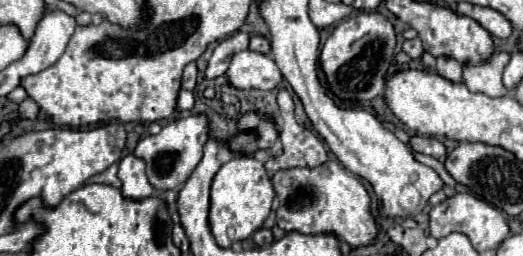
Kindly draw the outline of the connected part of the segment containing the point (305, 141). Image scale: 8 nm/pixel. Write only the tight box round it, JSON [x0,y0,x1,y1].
[265,88,328,171]

